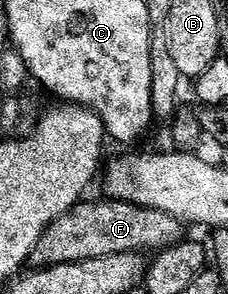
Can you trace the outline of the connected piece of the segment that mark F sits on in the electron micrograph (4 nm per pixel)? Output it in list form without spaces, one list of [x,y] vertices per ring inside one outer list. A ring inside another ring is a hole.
[[[83,200],[56,219],[40,236],[40,244],[32,252],[29,265],[34,268],[67,266],[73,262],[96,260],[100,256],[113,254],[136,254],[167,250],[183,241],[184,223],[181,218],[168,216],[156,208],[137,206],[134,202]]]

